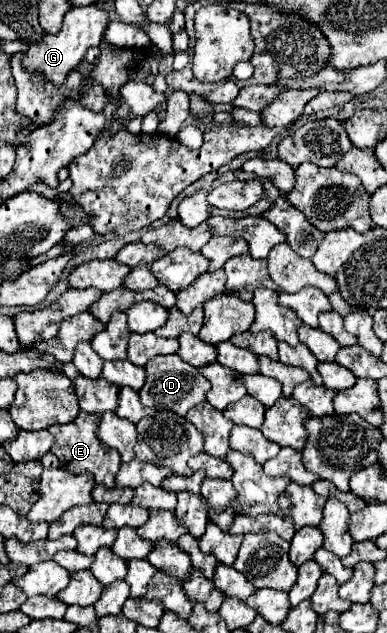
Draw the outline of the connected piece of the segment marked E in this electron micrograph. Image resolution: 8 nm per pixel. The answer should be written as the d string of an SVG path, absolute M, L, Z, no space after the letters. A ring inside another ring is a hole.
M79 412L73 422L51 426L49 432L55 436L55 444L53 444L51 452L59 458L61 468L65 468L67 472L73 472L73 474L91 472L95 476L97 484L105 484L107 488L113 488L115 486L115 476L119 472L119 466L121 466L121 456L115 448L109 448L109 446L101 444L101 440L95 434L97 422L99 422L97 414Z

